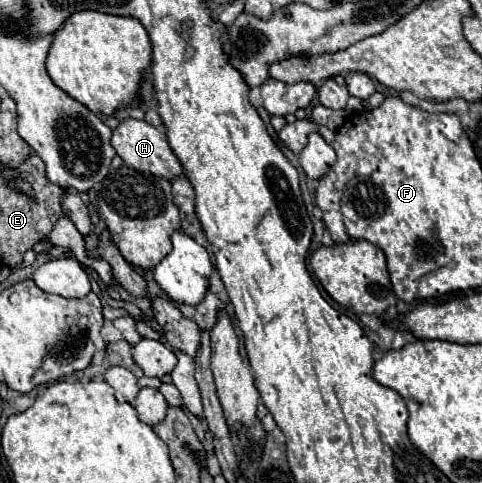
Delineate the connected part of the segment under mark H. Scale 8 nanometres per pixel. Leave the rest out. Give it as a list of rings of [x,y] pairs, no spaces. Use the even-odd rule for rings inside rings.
[[[138,119],[120,121],[118,127],[112,131],[112,147],[122,157],[122,161],[136,171],[146,171],[146,173],[152,173],[152,175],[164,177],[164,179],[182,175],[182,165],[180,165],[178,157],[174,155],[174,151],[170,149],[166,133],[152,127],[146,121],[138,121]]]

